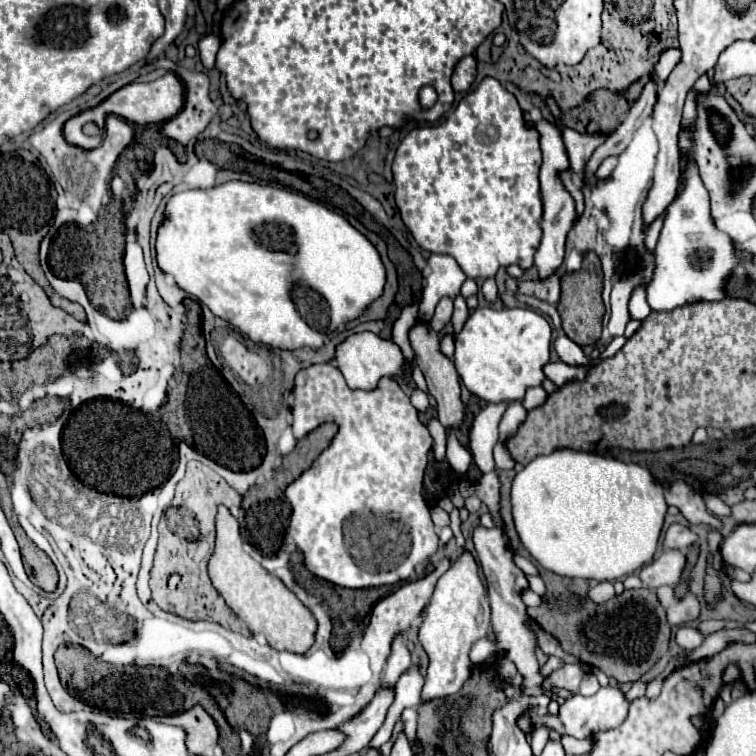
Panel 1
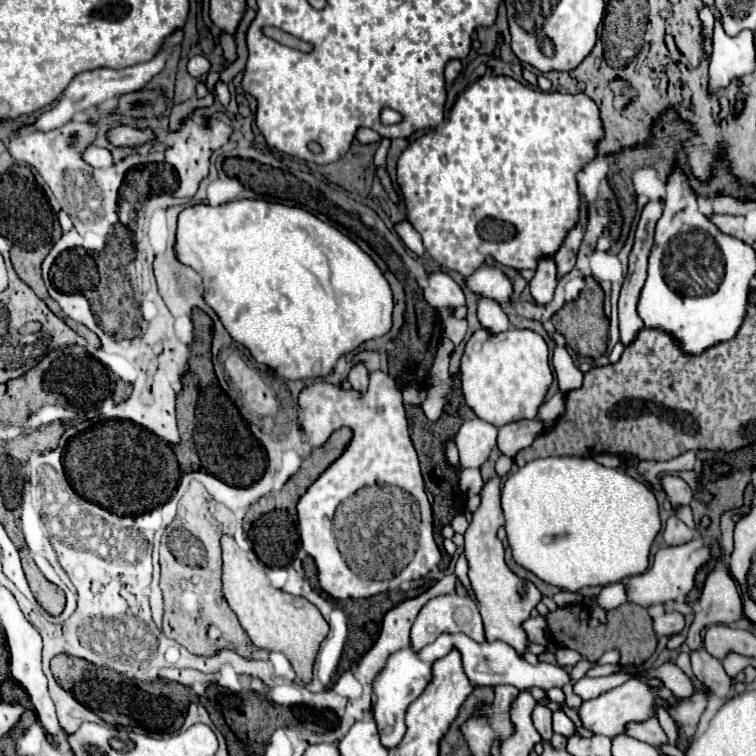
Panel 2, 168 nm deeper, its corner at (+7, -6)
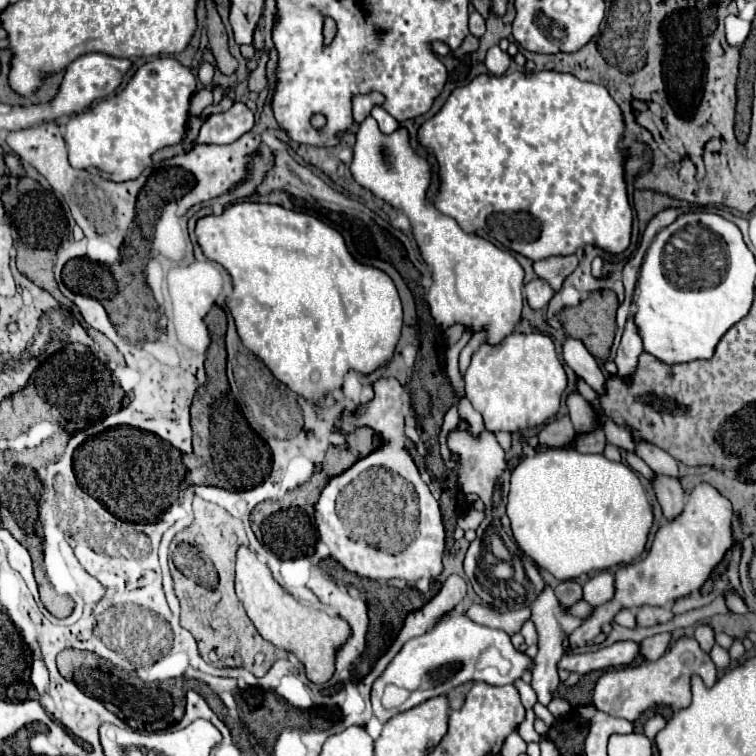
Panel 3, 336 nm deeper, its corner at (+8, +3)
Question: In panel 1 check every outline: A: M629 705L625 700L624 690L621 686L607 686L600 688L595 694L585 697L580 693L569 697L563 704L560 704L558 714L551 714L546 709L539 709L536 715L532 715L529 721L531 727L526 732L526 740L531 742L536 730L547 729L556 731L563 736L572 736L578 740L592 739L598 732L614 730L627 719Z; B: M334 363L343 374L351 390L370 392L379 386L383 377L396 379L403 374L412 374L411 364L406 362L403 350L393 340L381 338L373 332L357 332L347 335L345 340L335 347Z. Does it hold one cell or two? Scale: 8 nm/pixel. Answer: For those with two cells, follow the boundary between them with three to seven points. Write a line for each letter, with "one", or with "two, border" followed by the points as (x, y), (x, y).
A: one
B: one

